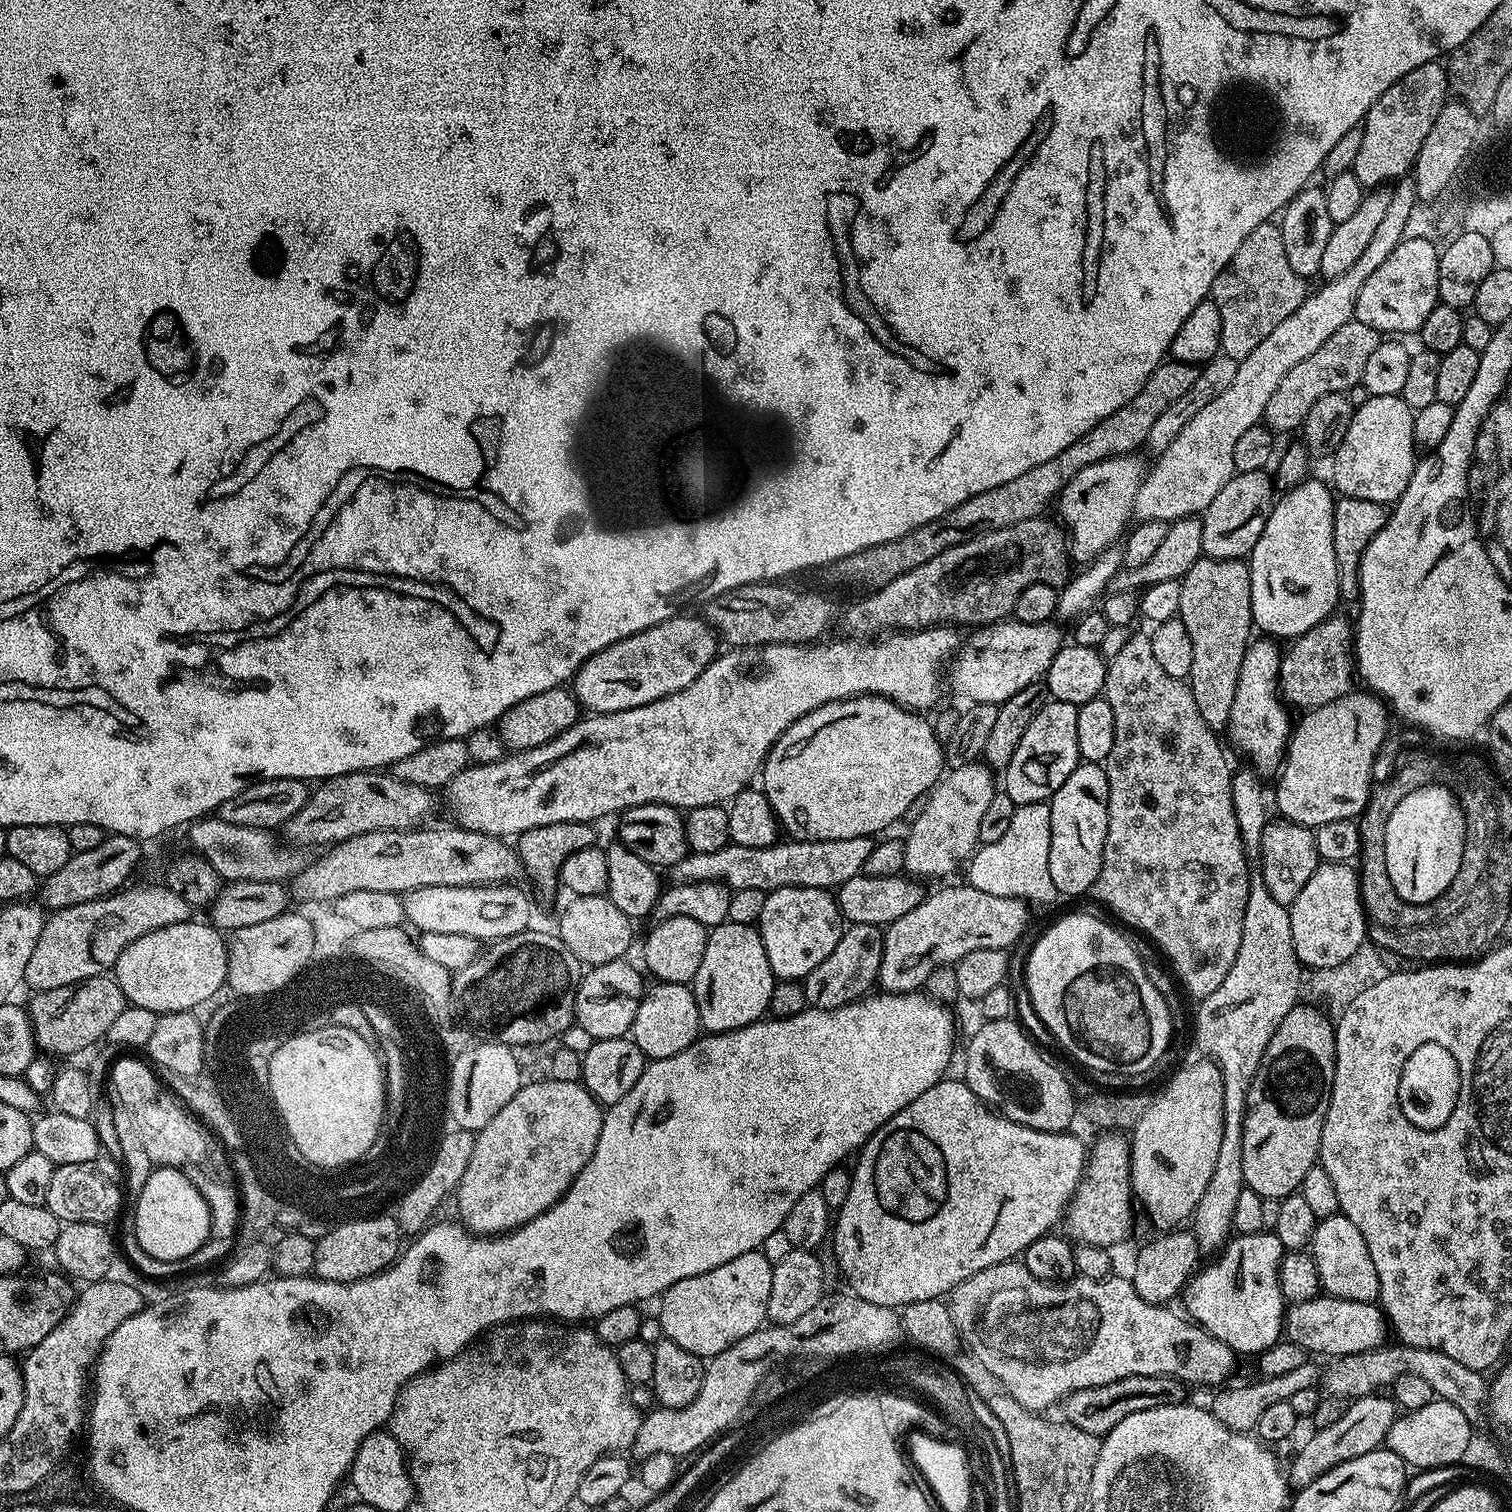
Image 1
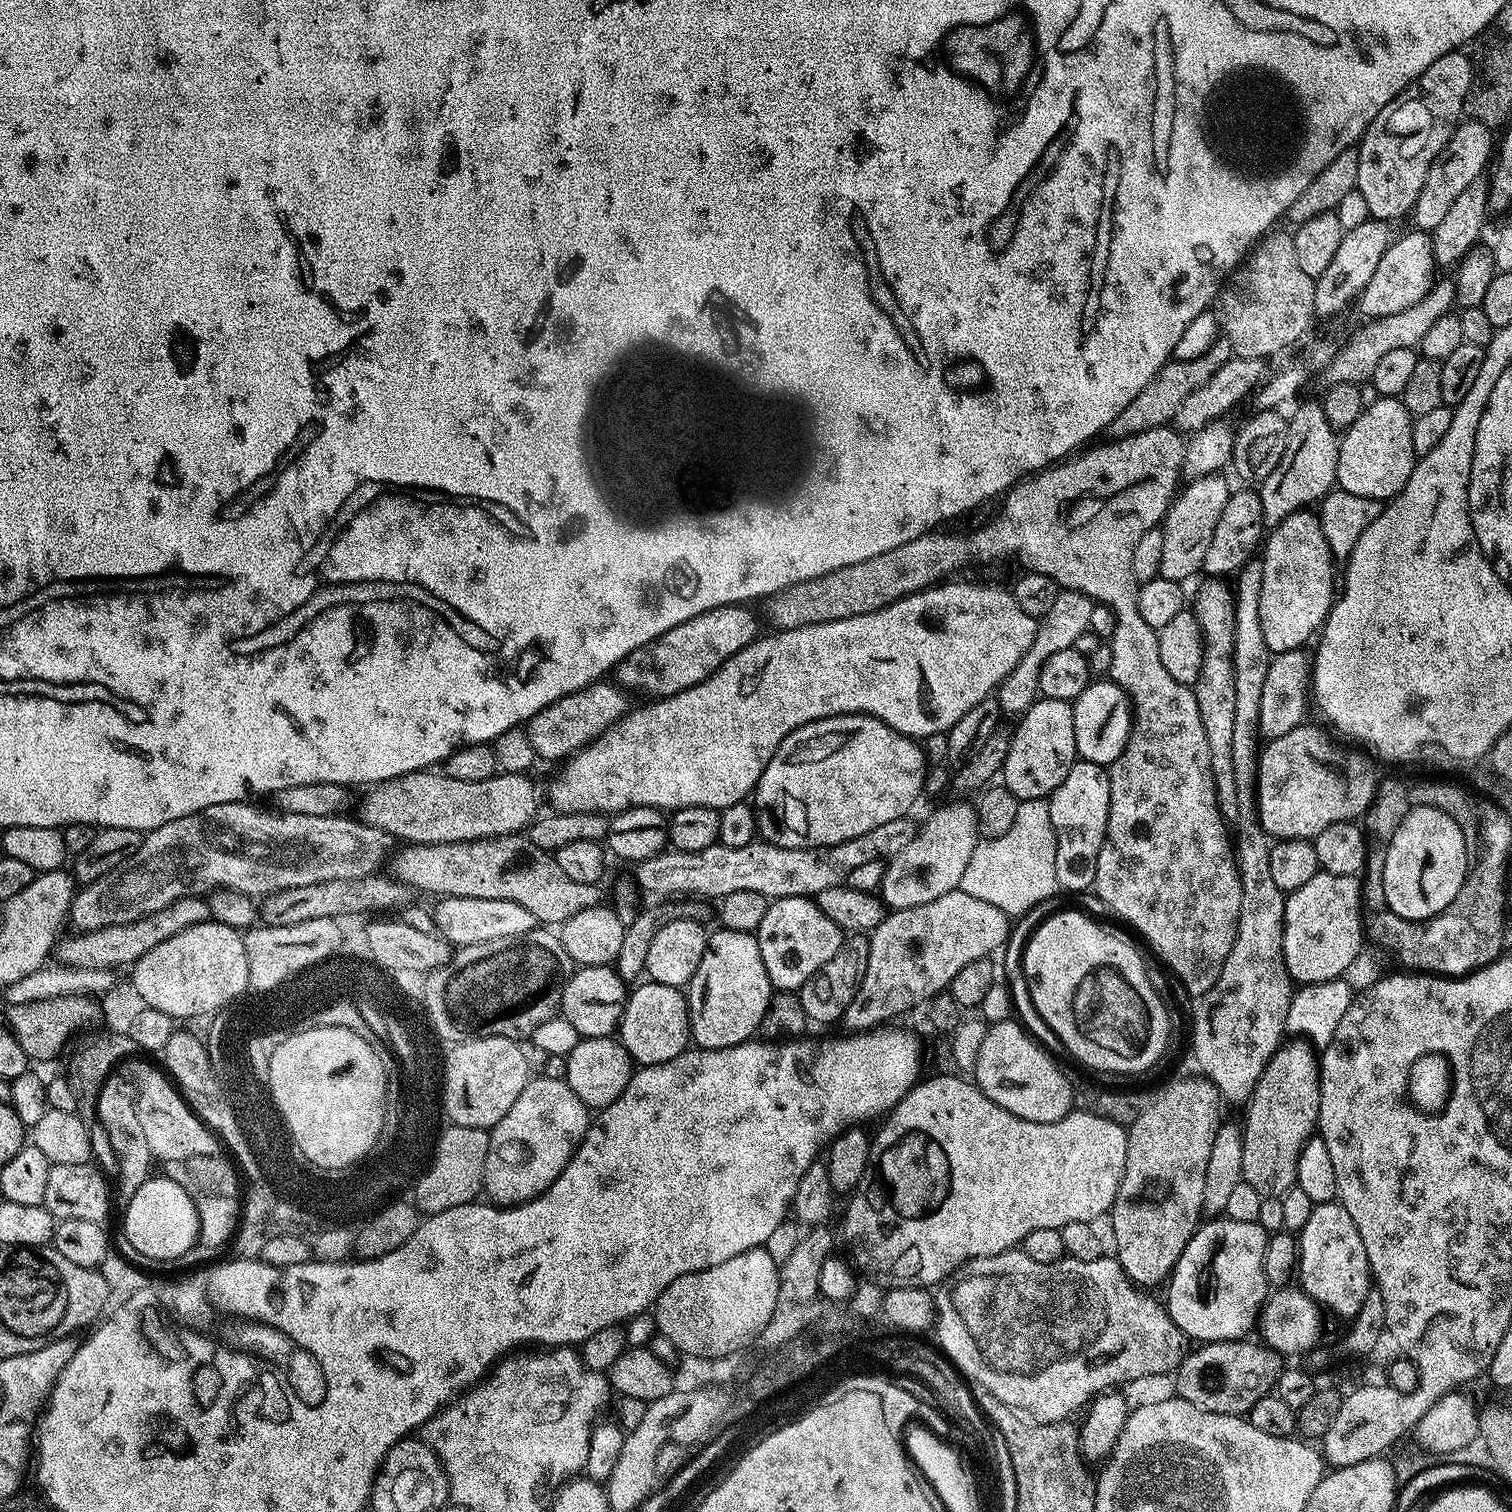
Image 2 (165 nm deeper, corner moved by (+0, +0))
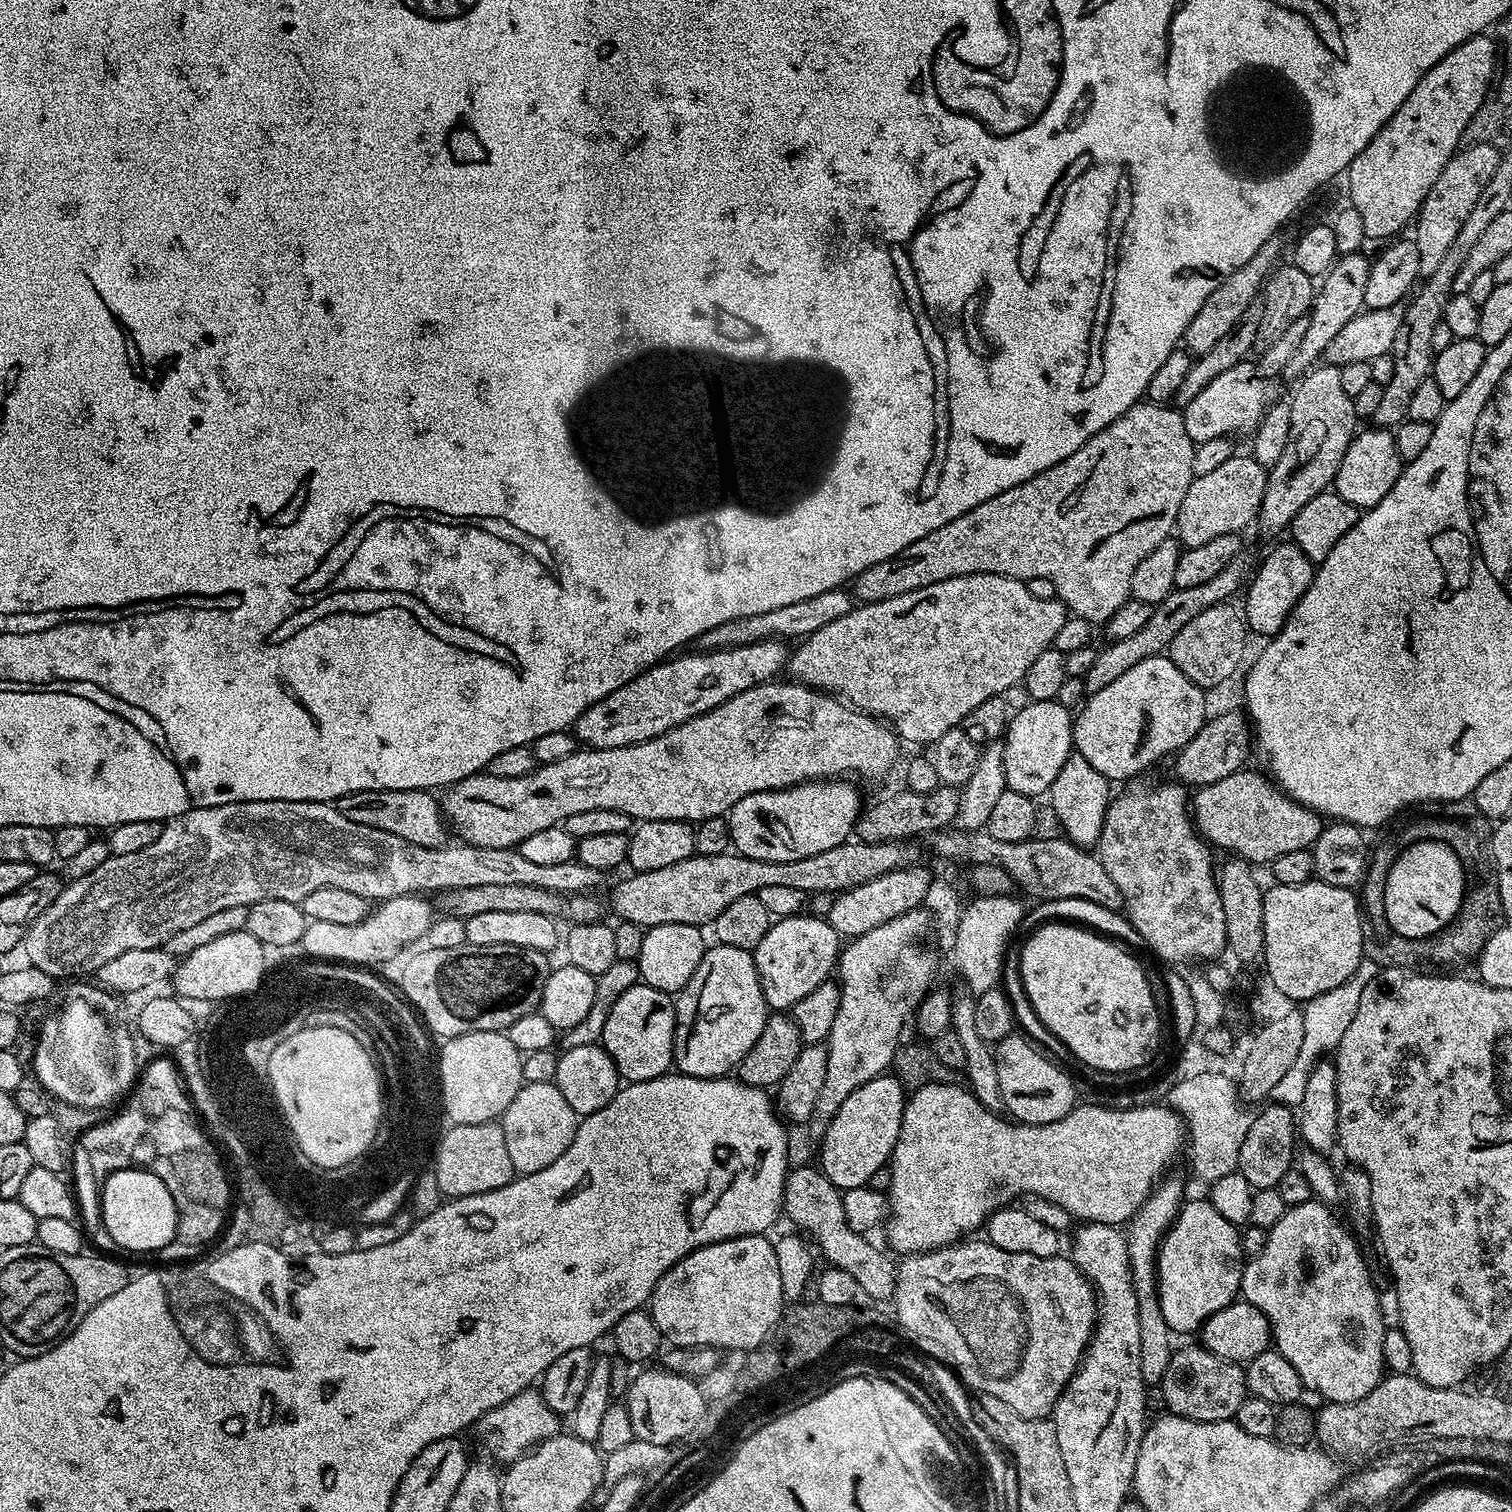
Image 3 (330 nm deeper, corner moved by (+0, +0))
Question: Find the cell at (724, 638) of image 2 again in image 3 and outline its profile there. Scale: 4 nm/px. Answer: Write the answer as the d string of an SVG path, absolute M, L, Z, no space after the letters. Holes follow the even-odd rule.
M841 586L834 590L826 590L822 594L814 594L814 598L802 598L802 602L790 602L790 606L782 606L778 610L766 610L766 614L753 616L738 616L702 634L698 641L699 647L704 650L714 648L737 648L739 644L749 644L759 640L775 640L781 638L786 642L796 642L814 634L814 630L822 630L829 622L843 618L850 614L854 607L854 596L847 587Z

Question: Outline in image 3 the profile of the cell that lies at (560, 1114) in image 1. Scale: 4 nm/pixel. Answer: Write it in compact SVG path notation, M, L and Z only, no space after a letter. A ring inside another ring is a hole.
M555 1083L524 1084L518 1094L514 1094L514 1102L506 1106L498 1123L505 1135L512 1171L523 1174L546 1170L554 1158L562 1155L566 1146L574 1142L578 1117L574 1110L570 1110L570 1102L562 1098L562 1090L558 1090Z

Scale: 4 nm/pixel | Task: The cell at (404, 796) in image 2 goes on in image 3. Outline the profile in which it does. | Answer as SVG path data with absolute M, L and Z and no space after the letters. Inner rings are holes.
M769 682L759 684L726 702L722 702L720 708L715 708L712 712L707 712L701 716L696 716L693 720L687 720L684 724L679 724L677 728L672 728L666 734L662 734L653 740L647 740L641 744L631 744L625 748L588 748L587 750L578 750L562 762L553 764L542 764L526 774L522 778L498 778L487 774L477 774L467 776L465 780L459 780L451 785L443 793L442 811L444 819L450 825L451 831L456 832L461 841L465 844L474 846L490 846L491 848L516 848L530 834L537 830L546 830L555 824L563 825L564 821L570 819L574 814L582 814L582 810L618 810L631 816L633 821L642 820L686 820L689 822L699 822L706 818L715 816L724 816L734 807L742 798L750 794L759 792L769 792L779 788L792 788L796 784L805 784L808 780L826 780L829 778L852 778L857 772L860 776L869 776L872 780L880 780L896 764L896 759L900 756L901 741L898 739L895 731L883 719L870 716L859 708L852 707L851 704L835 695L827 692L821 692L818 688L810 688L807 684L799 682Z

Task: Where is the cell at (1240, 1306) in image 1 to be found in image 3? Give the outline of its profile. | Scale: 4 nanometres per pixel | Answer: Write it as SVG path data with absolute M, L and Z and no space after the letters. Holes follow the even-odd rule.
M1207 1198L1189 1199L1180 1209L1176 1220L1164 1236L1160 1251L1156 1254L1156 1295L1160 1298L1162 1318L1173 1333L1192 1332L1201 1327L1218 1310L1237 1299L1240 1292L1240 1273L1246 1263L1246 1255L1241 1244L1241 1229L1226 1222Z

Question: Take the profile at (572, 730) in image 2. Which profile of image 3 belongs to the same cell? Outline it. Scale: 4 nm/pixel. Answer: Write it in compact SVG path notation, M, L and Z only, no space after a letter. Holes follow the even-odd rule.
M777 638L697 653L697 656L677 655L657 662L626 686L594 702L594 706L576 720L574 735L577 741L588 748L625 748L658 738L687 720L720 708L722 702L754 686L775 681L779 677L776 675L785 671L790 648L784 640Z

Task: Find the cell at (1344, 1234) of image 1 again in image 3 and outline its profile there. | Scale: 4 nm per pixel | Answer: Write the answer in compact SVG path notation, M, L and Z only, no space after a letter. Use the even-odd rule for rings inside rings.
M1315 1198L1307 1200L1304 1204L1291 1205L1288 1211L1282 1214L1279 1222L1274 1227L1267 1229L1264 1249L1245 1263L1240 1273L1240 1292L1243 1299L1258 1306L1258 1310L1262 1310L1268 1315L1268 1322L1272 1325L1272 1344L1275 1351L1280 1352L1282 1358L1286 1358L1286 1362L1290 1362L1290 1366L1294 1366L1294 1370L1298 1370L1305 1389L1312 1391L1313 1388L1314 1391L1321 1392L1325 1396L1323 1398L1325 1401L1334 1404L1349 1404L1358 1402L1358 1398L1366 1398L1366 1394L1370 1394L1370 1390L1374 1390L1385 1375L1382 1338L1386 1331L1386 1323L1384 1324L1384 1312L1380 1309L1380 1296L1376 1293L1376 1284L1372 1281L1371 1274L1368 1273L1368 1264L1364 1261L1363 1254L1360 1253L1358 1246L1360 1244L1356 1236L1343 1223L1340 1225L1336 1221L1335 1214L1328 1208L1331 1207L1327 1203Z

